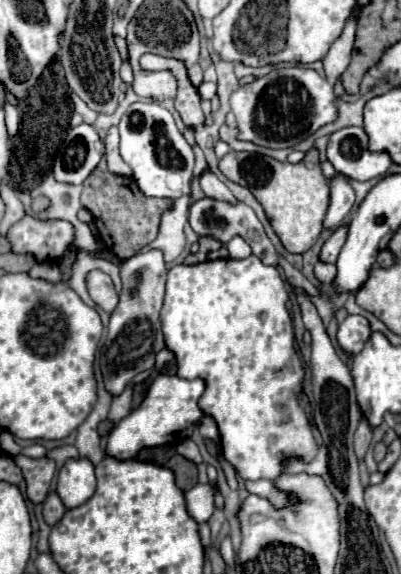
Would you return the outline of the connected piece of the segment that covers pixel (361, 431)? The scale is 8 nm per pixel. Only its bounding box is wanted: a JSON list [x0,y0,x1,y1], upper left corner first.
[355,416,371,460]

